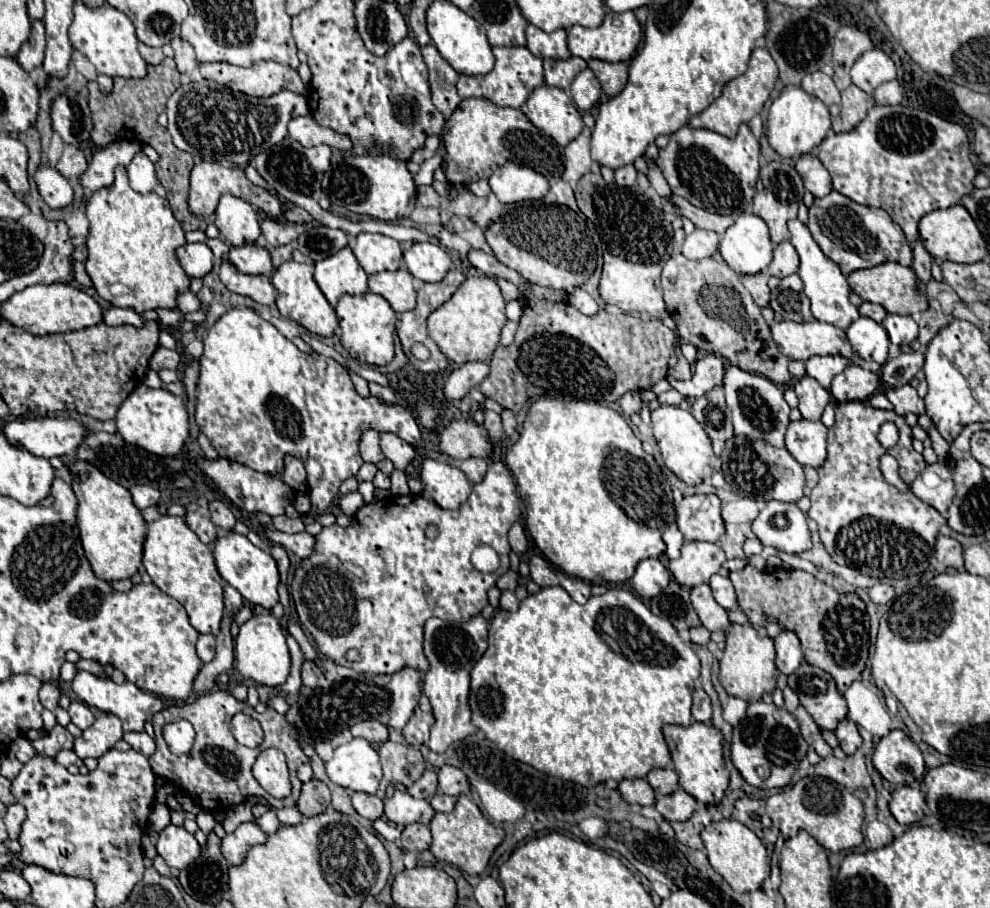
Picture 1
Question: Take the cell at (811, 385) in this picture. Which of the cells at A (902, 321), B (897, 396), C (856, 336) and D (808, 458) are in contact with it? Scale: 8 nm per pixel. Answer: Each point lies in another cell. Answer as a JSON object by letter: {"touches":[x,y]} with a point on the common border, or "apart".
{"A":"apart","B":"apart","C":"apart","D":{"touches":[810,420]}}

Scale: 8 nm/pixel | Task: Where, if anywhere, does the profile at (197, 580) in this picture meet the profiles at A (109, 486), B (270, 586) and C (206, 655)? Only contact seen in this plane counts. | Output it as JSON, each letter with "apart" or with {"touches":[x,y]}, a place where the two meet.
{"A":{"touches":[142,546]},"B":{"touches":[216,564]},"C":{"touches":[208,633]}}

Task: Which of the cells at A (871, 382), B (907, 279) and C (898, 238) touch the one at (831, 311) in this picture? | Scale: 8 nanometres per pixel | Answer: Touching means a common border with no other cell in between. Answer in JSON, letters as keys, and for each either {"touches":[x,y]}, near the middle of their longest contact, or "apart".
{"A":"apart","B":{"touches":[848,284]},"C":{"touches":[824,252]}}

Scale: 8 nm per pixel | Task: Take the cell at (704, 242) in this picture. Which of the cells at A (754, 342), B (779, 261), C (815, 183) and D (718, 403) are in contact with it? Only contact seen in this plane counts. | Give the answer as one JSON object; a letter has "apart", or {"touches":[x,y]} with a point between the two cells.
{"A":{"touches":[694,259]},"B":"apart","C":"apart","D":"apart"}

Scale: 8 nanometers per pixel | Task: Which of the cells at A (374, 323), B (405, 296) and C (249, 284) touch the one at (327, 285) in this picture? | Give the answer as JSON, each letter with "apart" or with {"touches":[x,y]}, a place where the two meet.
{"A":{"touches":[350,294]},"B":{"touches":[367,283]},"C":"apart"}

